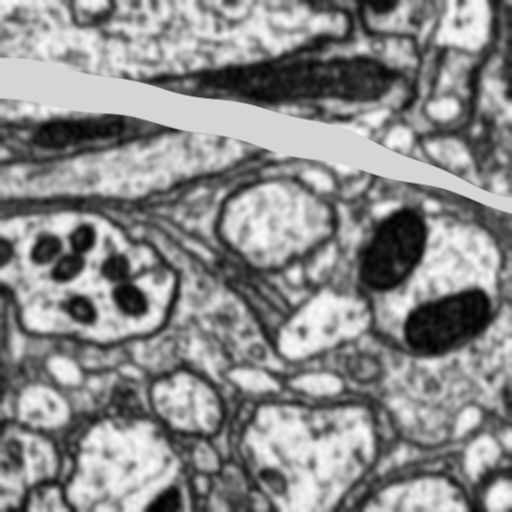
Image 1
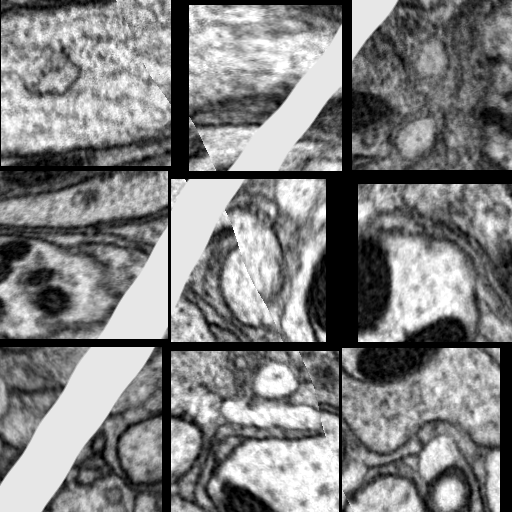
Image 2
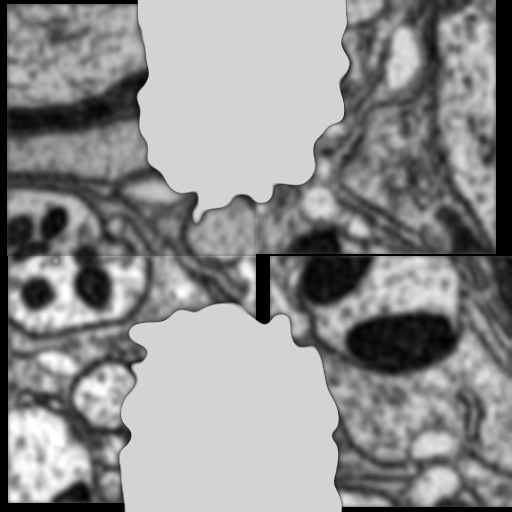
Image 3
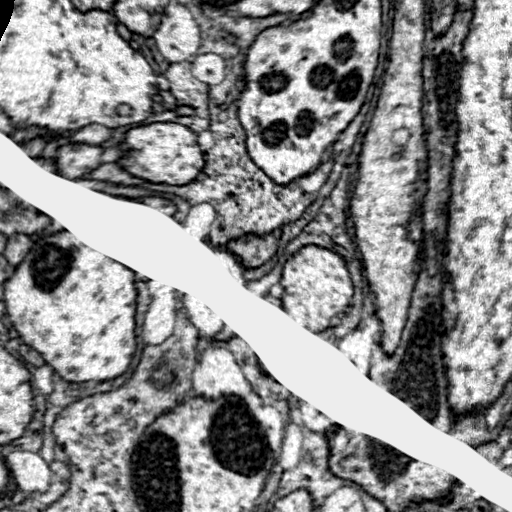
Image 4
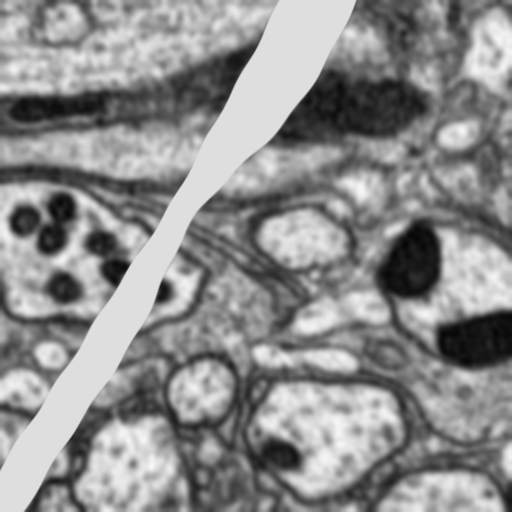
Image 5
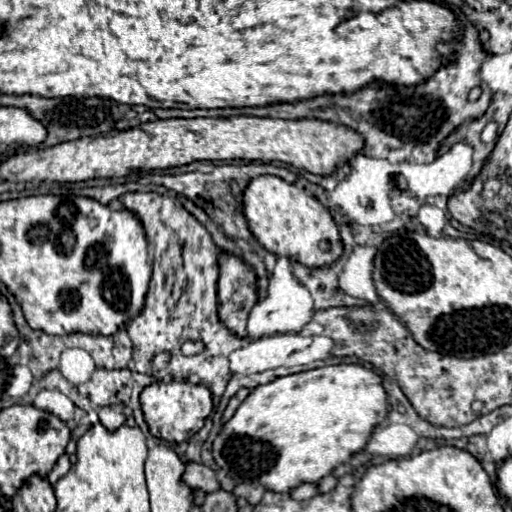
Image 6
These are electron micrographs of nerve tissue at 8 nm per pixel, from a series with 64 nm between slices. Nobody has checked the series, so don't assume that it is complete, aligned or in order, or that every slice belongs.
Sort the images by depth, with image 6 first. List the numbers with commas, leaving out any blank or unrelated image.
6, 2, 4, 5, 1, 3

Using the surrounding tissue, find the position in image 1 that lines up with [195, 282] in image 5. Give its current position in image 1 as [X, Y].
[164, 294]

